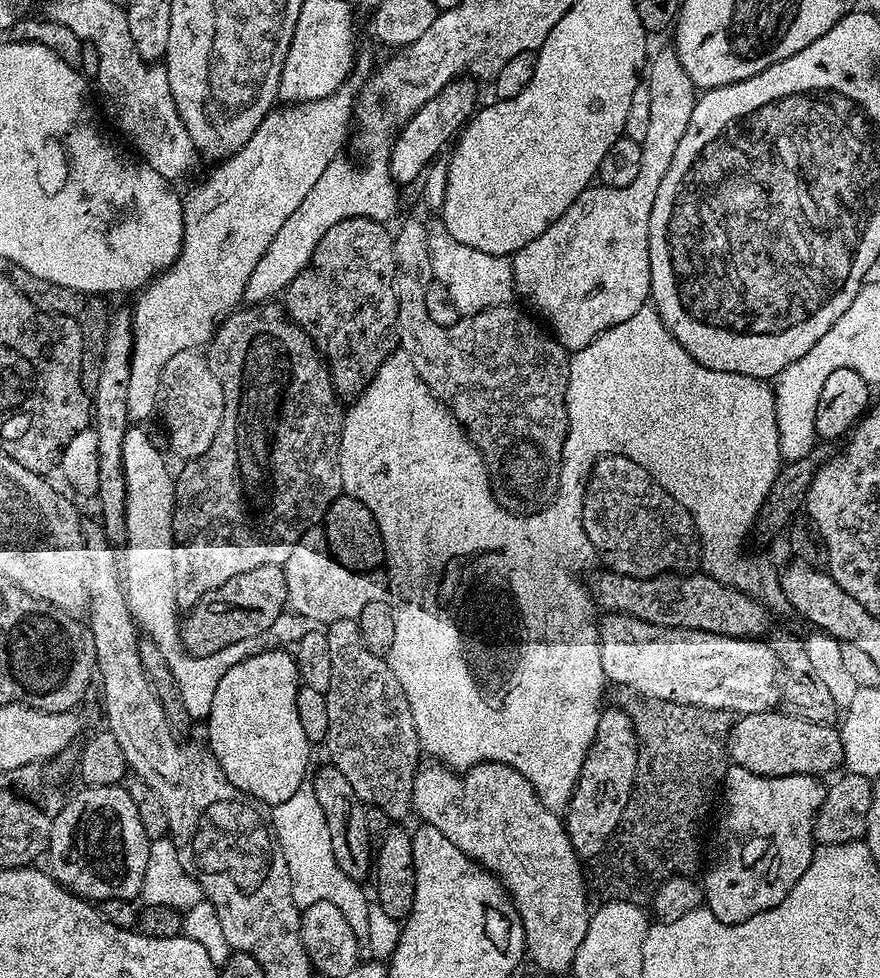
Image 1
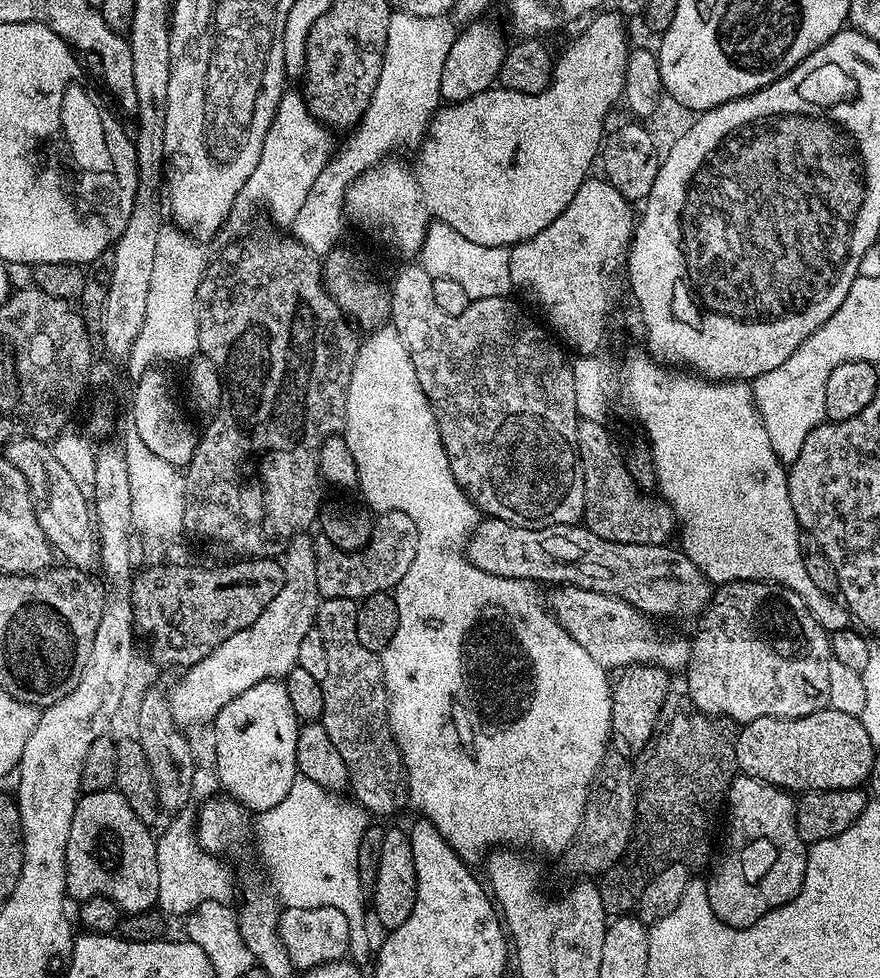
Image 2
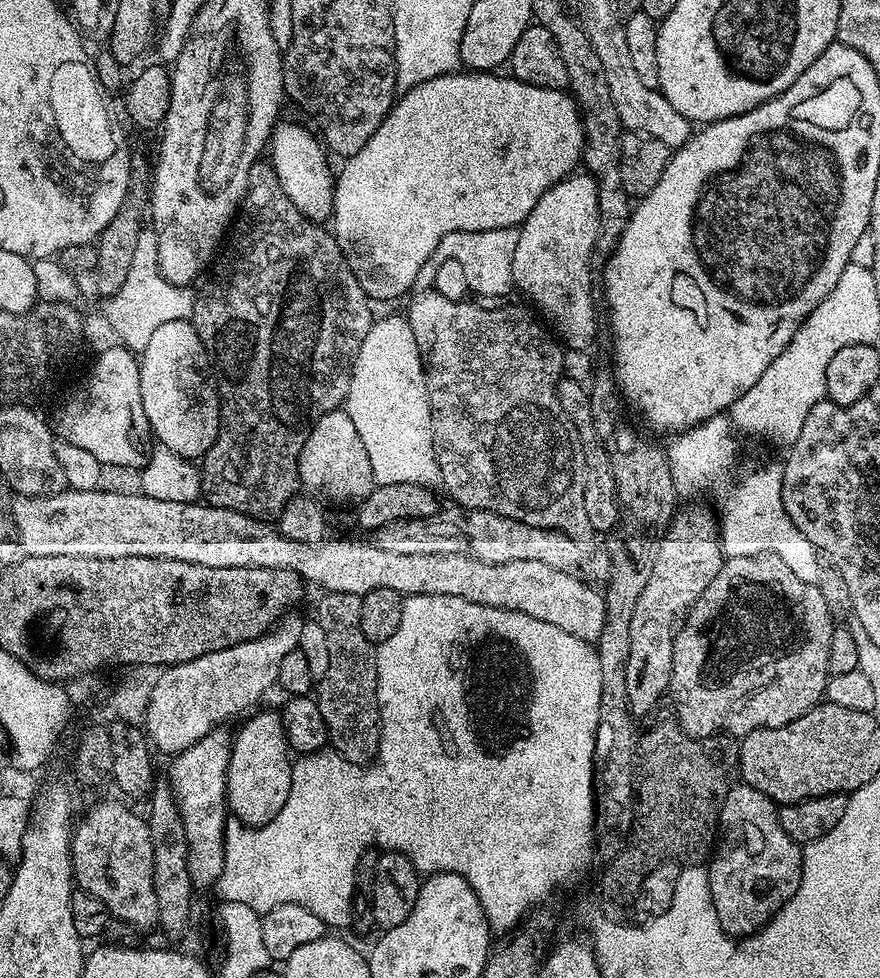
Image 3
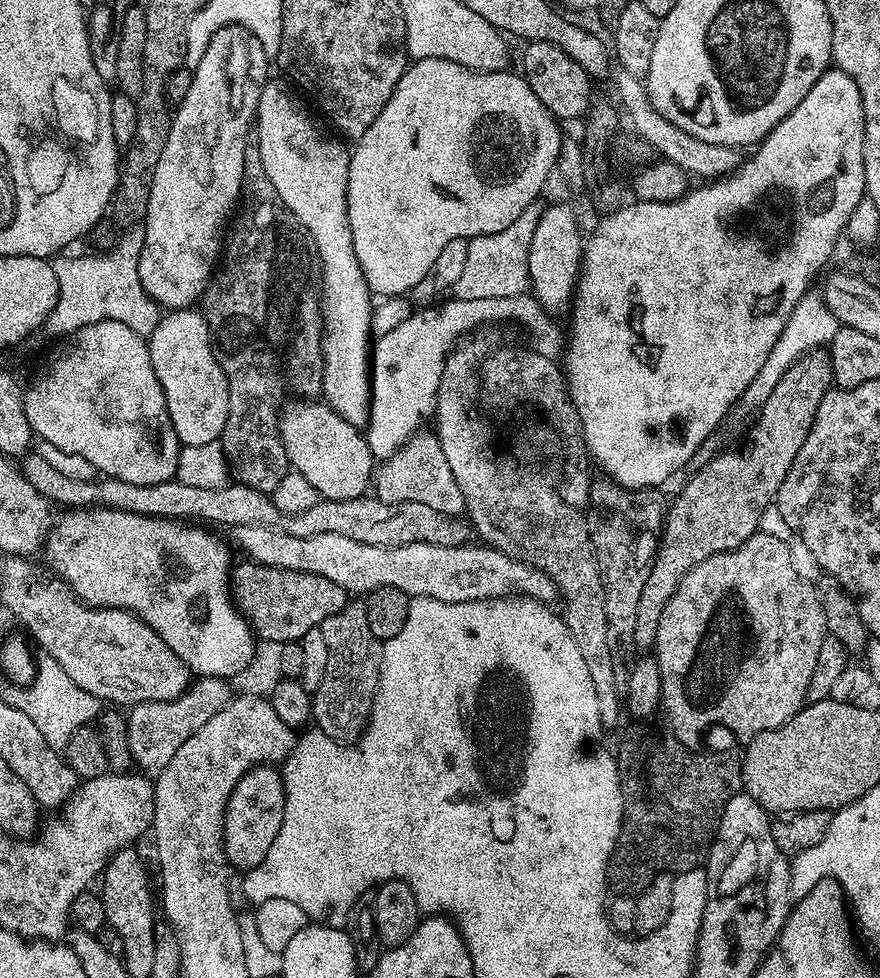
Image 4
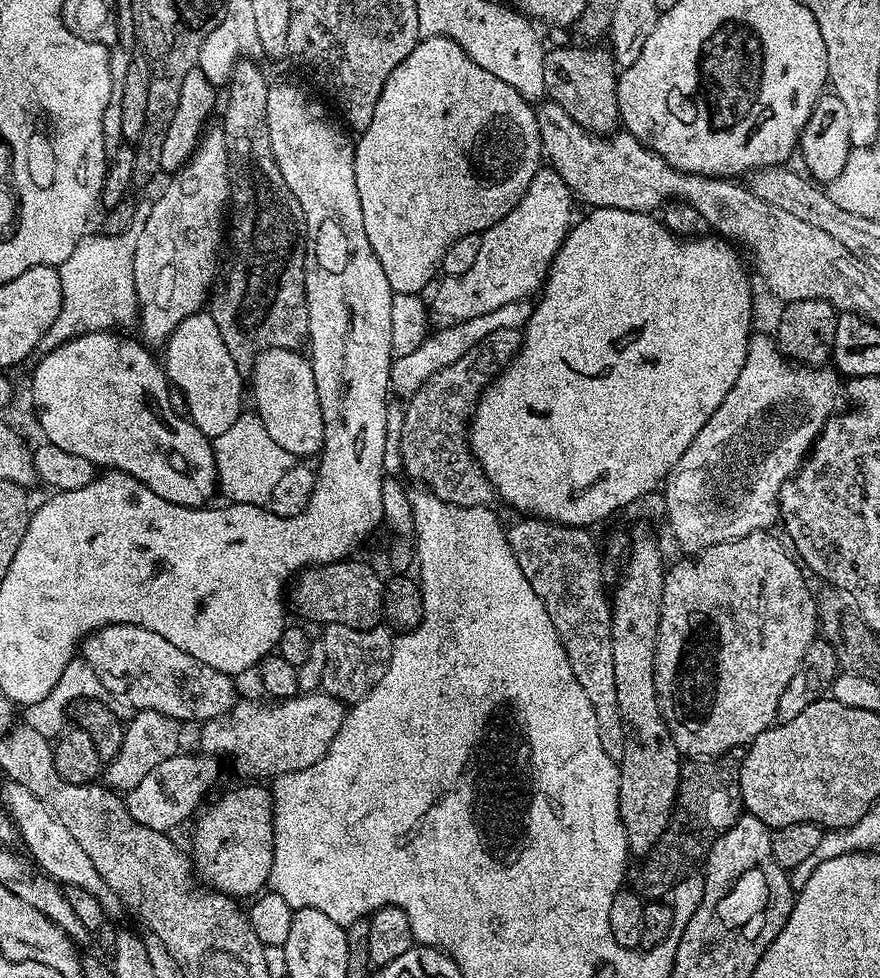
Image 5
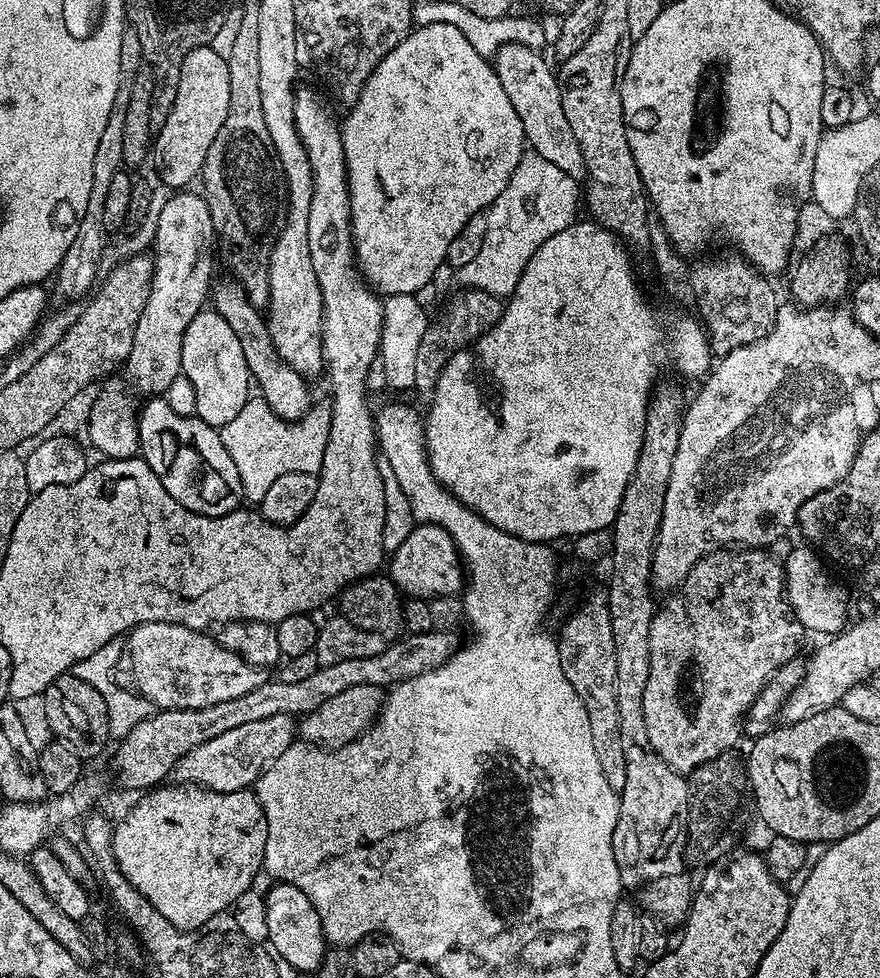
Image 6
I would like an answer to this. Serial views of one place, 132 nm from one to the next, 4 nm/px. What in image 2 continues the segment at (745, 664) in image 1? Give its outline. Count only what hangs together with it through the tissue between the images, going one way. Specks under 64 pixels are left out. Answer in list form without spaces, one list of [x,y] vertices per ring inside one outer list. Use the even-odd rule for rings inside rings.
[[[562,584],[551,589],[552,604],[550,611],[556,620],[594,658],[594,662],[604,669],[627,670],[633,666],[643,665],[652,655],[664,655],[663,667],[669,673],[687,669],[690,644],[685,640],[668,640],[664,645],[652,645],[652,628],[649,617],[625,600],[616,596],[602,594],[594,590],[579,588],[573,584]]]

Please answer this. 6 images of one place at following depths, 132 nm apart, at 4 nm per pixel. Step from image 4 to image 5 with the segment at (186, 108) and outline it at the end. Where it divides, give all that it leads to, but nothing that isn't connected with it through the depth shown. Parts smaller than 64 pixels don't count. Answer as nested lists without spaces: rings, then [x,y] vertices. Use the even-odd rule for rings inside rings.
[[[209,127],[191,158],[171,173],[164,193],[142,220],[142,234],[134,246],[134,290],[138,305],[138,329],[148,346],[167,344],[170,334],[186,318],[201,311],[210,299],[218,275],[216,255],[222,252],[228,195],[228,151],[223,127]]]

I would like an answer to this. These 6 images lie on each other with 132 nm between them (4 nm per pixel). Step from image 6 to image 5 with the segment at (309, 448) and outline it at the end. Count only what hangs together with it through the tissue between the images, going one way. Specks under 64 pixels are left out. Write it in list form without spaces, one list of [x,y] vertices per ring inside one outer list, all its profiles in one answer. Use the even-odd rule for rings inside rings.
[[[252,410],[241,411],[230,430],[215,436],[212,440],[212,453],[216,459],[219,495],[224,495],[223,499],[233,504],[267,505],[274,486],[294,463],[294,457],[282,450],[282,446],[278,446],[270,434],[266,434],[266,426]]]

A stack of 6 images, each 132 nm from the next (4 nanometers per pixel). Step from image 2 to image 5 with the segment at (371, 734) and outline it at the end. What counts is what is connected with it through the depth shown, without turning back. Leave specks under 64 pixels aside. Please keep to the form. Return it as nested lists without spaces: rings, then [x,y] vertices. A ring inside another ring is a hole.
[[[330,624],[323,629],[322,639],[326,650],[326,670],[322,670],[320,688],[334,698],[343,700],[345,705],[357,704],[363,696],[386,674],[386,666],[392,657],[393,633],[387,627],[351,628],[345,624]]]

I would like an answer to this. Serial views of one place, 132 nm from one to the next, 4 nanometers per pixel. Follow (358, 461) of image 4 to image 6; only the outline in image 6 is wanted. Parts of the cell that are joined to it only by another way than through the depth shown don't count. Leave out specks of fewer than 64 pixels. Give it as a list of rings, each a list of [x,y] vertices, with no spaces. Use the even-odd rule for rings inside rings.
[[[225,278],[217,283],[210,293],[210,308],[217,312],[219,319],[234,334],[238,334],[238,342],[242,342],[242,354],[246,354],[248,375],[258,387],[259,395],[263,396],[270,410],[278,414],[278,418],[286,421],[300,420],[308,413],[314,403],[314,397],[308,393],[309,381],[301,376],[298,370],[289,364],[283,364],[279,354],[274,350],[274,342],[270,338],[270,330],[261,309],[249,302],[248,295],[238,281]]]

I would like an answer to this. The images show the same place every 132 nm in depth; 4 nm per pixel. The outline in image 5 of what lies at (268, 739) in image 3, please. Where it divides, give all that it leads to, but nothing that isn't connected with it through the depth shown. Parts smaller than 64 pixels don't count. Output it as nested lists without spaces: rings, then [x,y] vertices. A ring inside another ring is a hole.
[[[244,782],[241,788],[232,788],[221,800],[216,800],[204,813],[199,813],[200,821],[192,832],[191,855],[195,867],[208,879],[209,889],[224,892],[227,896],[255,897],[265,891],[270,878],[270,866],[274,862],[274,830],[272,829],[272,794],[260,782]]]

